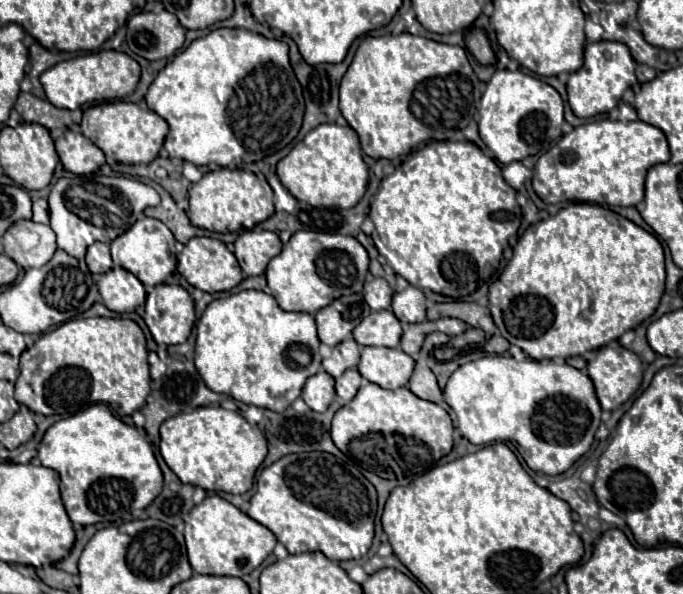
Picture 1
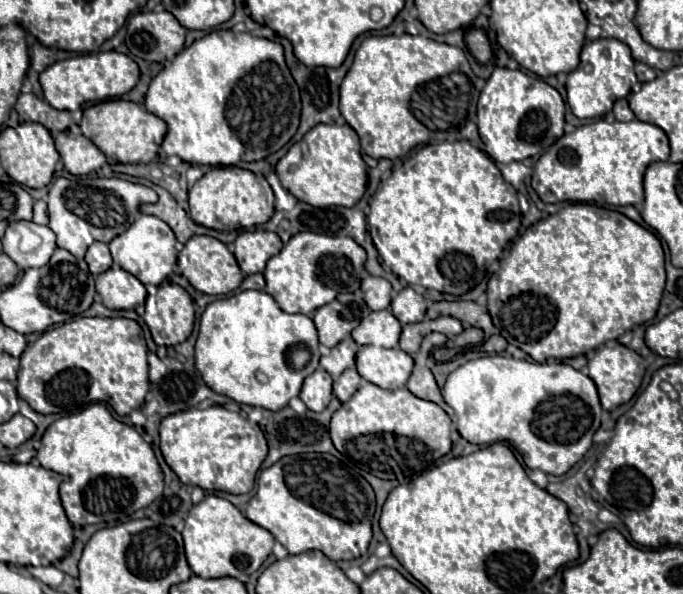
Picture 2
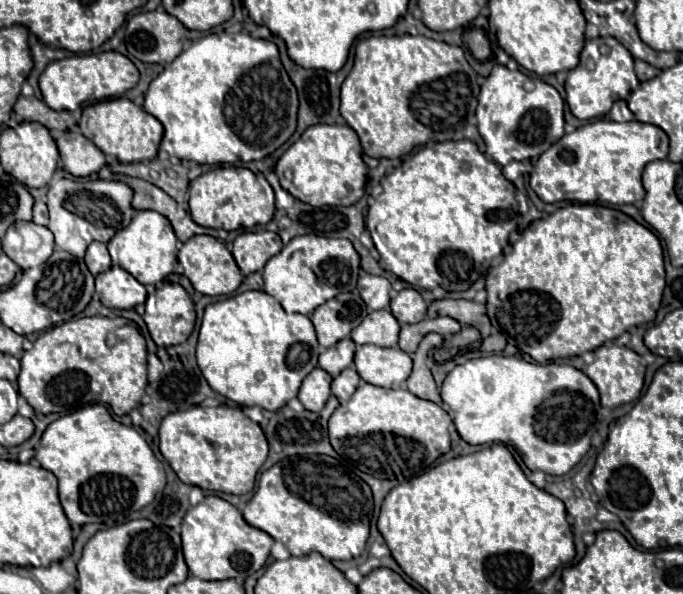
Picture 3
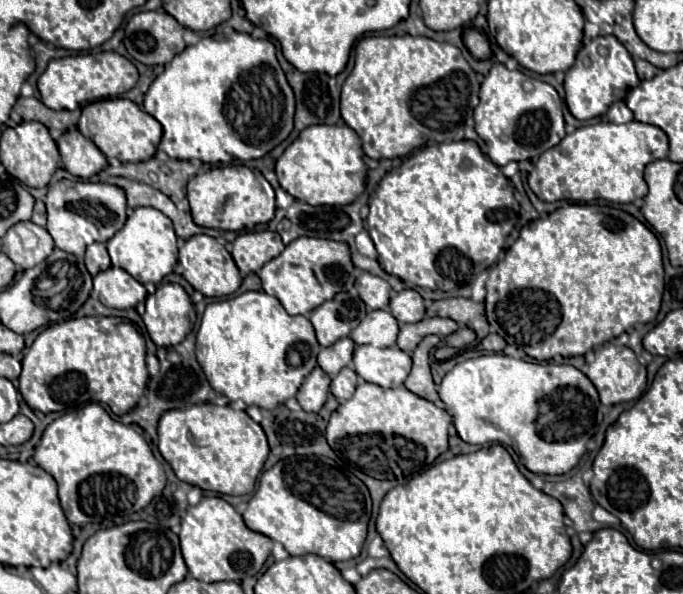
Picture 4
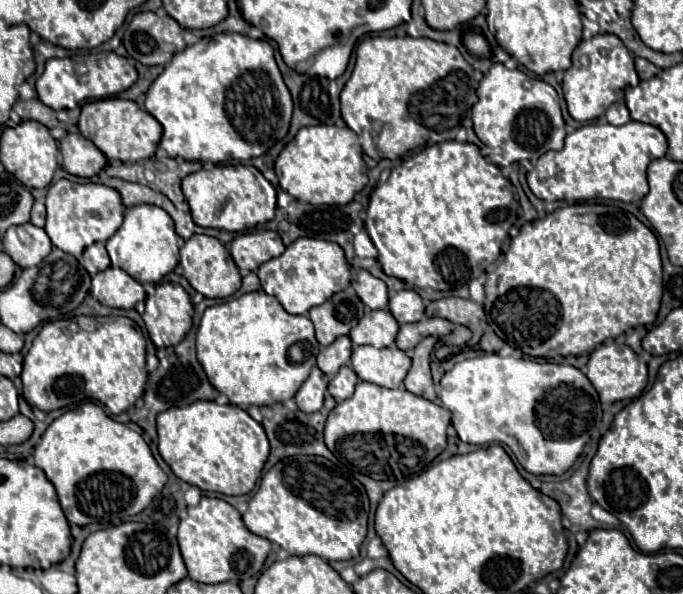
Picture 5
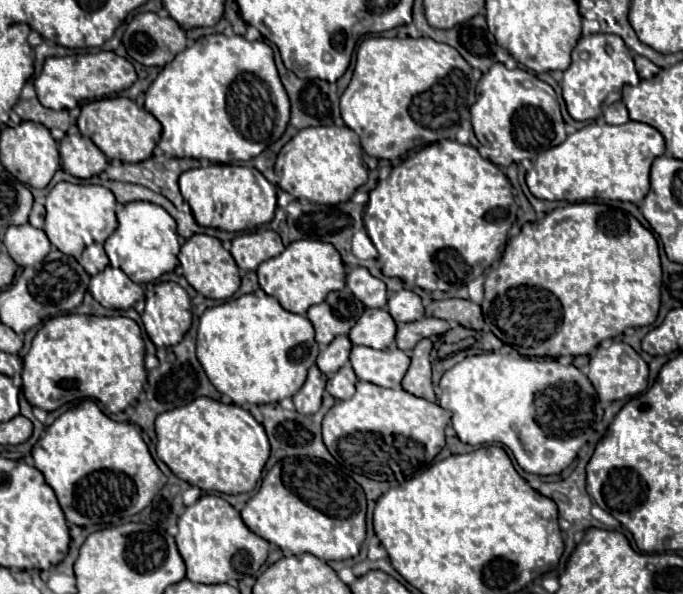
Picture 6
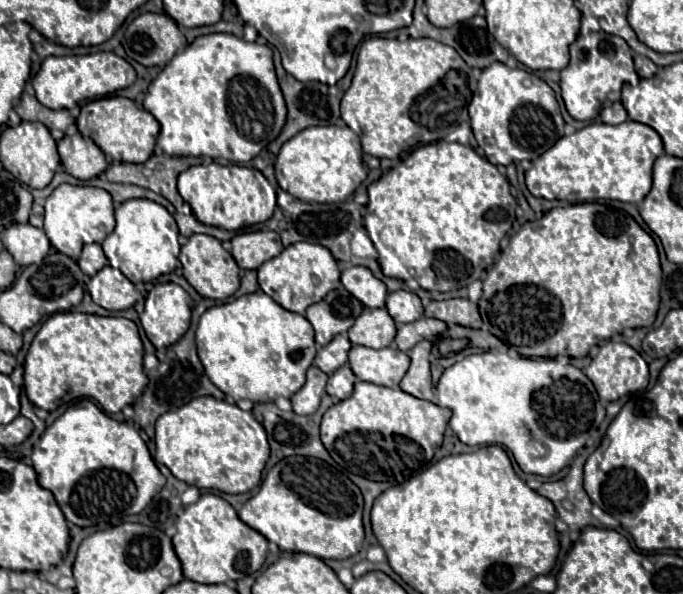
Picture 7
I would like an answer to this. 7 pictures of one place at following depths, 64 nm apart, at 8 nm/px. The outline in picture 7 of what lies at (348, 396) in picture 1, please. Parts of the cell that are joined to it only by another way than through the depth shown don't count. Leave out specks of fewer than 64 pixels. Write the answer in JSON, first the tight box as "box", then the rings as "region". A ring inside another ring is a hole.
{"box":[326,366,356,400],"region":[[[342,366],[342,368],[338,368],[338,370],[328,378],[326,392],[328,392],[332,398],[336,398],[336,400],[344,400],[344,398],[350,396],[354,382],[356,382],[356,376],[354,376],[354,372],[350,370],[350,366]]]}

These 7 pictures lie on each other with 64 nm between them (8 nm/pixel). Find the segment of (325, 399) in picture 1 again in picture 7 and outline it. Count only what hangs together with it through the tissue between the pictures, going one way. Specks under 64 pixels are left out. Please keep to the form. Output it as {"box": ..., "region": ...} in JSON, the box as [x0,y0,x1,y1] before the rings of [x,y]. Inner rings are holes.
{"box":[290,366,328,414],"region":[[[310,366],[308,368],[308,378],[306,378],[306,384],[290,398],[292,402],[292,408],[296,414],[314,414],[318,404],[320,404],[320,396],[324,392],[324,386],[326,386],[326,380],[328,376],[316,368],[316,366]]]}

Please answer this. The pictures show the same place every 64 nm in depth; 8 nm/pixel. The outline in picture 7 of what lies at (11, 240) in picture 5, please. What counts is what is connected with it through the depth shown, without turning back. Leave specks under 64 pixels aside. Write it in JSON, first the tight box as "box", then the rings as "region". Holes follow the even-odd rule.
{"box":[2,224,50,266],"region":[[[12,224],[2,234],[2,242],[20,266],[40,264],[50,250],[50,240],[44,230],[34,228],[32,224]]]}

